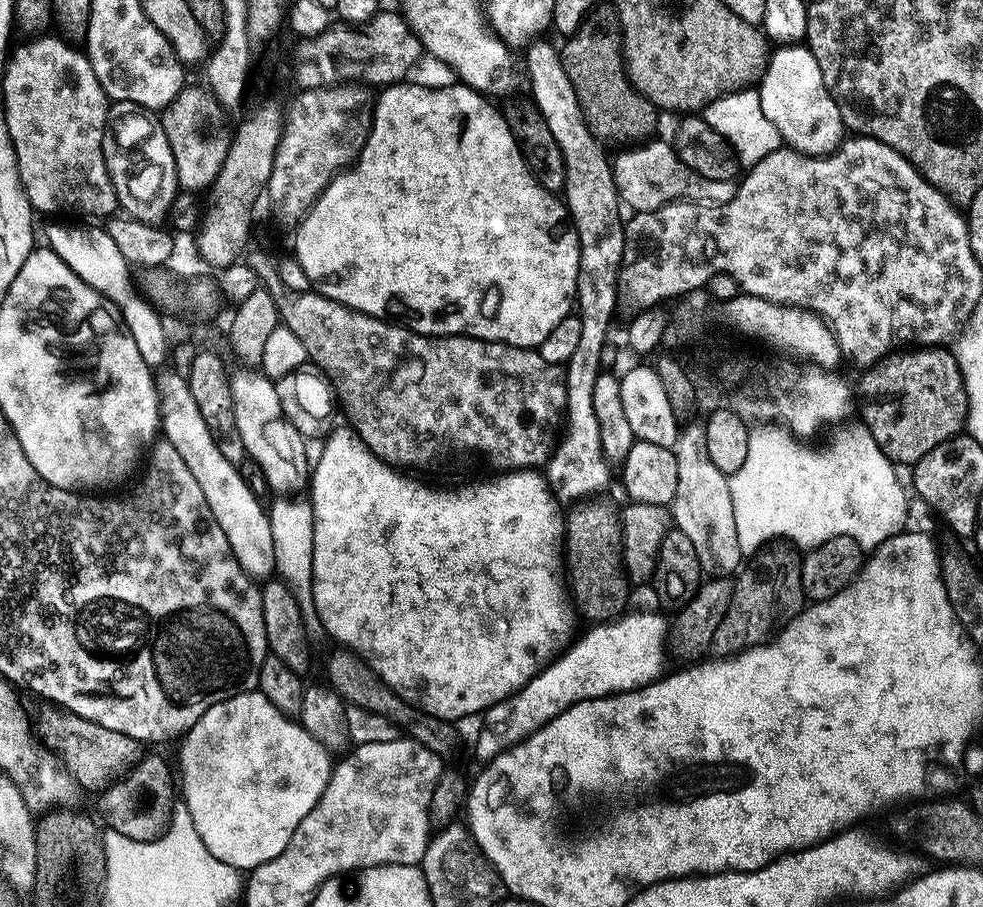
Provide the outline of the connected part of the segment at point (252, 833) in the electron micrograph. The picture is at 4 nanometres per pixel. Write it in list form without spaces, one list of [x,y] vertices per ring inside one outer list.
[[[259,690],[240,692],[237,696],[210,706],[210,710],[206,710],[204,717],[194,722],[194,726],[184,733],[179,744],[178,784],[182,789],[182,802],[187,806],[190,818],[194,822],[194,830],[198,830],[198,838],[202,838],[206,850],[210,850],[214,858],[218,858],[223,864],[229,864],[234,870],[243,870],[242,868],[247,864],[249,864],[247,868],[253,870],[259,864],[272,860],[286,848],[298,822],[302,822],[302,818],[310,812],[320,795],[324,793],[324,788],[328,785],[328,778],[332,775],[334,767],[333,761],[328,761],[330,759],[328,749],[323,748],[305,728],[300,727],[299,723],[284,716]]]

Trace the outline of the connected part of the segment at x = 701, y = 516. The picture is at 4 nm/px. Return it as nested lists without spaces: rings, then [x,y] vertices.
[[[693,422],[685,425],[676,437],[676,461],[678,462],[678,490],[670,505],[671,519],[675,527],[690,543],[694,545],[694,551],[698,553],[701,573],[708,578],[732,578],[735,577],[741,567],[742,553],[738,546],[738,530],[734,522],[734,502],[730,498],[730,486],[728,476],[714,462],[710,462],[710,454],[706,454],[706,430],[703,423]]]

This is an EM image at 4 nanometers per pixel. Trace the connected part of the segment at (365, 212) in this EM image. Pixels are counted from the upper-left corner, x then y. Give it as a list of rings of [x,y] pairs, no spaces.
[[[397,82],[391,86],[385,87],[384,92],[379,93],[378,99],[374,104],[374,115],[372,118],[372,132],[368,136],[364,148],[360,152],[360,158],[355,165],[349,167],[343,174],[336,176],[335,179],[328,184],[316,203],[308,209],[308,213],[304,215],[303,220],[312,220],[312,216],[332,216],[332,276],[328,276],[328,280],[332,280],[332,293],[328,298],[336,300],[340,304],[351,305],[351,307],[366,315],[387,318],[392,322],[399,322],[403,327],[411,328],[413,332],[417,332],[421,336],[473,336],[479,340],[501,340],[503,344],[510,346],[518,346],[519,348],[535,348],[539,349],[542,338],[553,329],[553,326],[566,315],[573,311],[574,301],[576,299],[576,283],[578,282],[578,270],[580,269],[580,243],[578,242],[578,234],[576,227],[568,215],[567,207],[559,195],[553,194],[549,189],[545,188],[539,179],[534,175],[528,163],[524,160],[524,155],[520,152],[520,148],[516,145],[516,139],[512,137],[512,131],[504,118],[504,113],[499,107],[495,108],[491,104],[487,95],[475,92],[469,88],[467,83],[448,84],[445,88],[423,88],[420,84],[408,84]]]

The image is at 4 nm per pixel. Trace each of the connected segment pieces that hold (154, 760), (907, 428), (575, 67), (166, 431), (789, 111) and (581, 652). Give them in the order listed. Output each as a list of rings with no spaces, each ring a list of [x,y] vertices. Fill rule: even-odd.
[[[145,755],[124,779],[104,789],[99,800],[104,807],[104,820],[111,831],[138,842],[156,840],[168,831],[178,803],[178,784],[174,779],[173,765],[171,768],[160,756]]]
[[[944,348],[944,360],[936,360],[936,372],[924,376],[924,388],[918,388],[918,398],[902,410],[900,422],[878,418],[875,440],[888,460],[898,466],[911,466],[942,441],[957,435],[967,421],[967,396],[963,390],[963,376],[955,355]]]
[[[597,3],[587,18],[563,41],[560,61],[574,86],[578,106],[588,129],[605,146],[639,146],[657,135],[657,108],[637,92],[624,70],[624,54],[620,43],[620,19],[611,3]],[[656,132],[656,133],[655,133]]]
[[[164,372],[155,377],[156,397],[160,403],[160,428],[163,439],[170,441],[190,472],[202,486],[202,494],[206,494],[206,506],[210,506],[210,514],[222,526],[222,534],[226,534],[226,542],[230,542],[230,550],[234,558],[242,566],[247,576],[268,578],[276,571],[275,542],[271,537],[271,522],[266,508],[260,505],[258,497],[252,493],[250,485],[244,481],[241,469],[237,465],[226,462],[222,458],[222,450],[218,450],[216,439],[210,434],[198,405],[194,403],[194,394],[190,394],[190,386],[183,375],[176,372]]]
[[[780,46],[771,53],[768,68],[758,84],[762,114],[774,122],[781,141],[807,156],[827,156],[840,147],[846,136],[840,107],[824,84],[822,70],[806,46]]]
[[[640,612],[637,616],[621,615],[611,622],[600,622],[584,637],[577,639],[563,654],[556,657],[548,667],[535,676],[525,688],[511,697],[510,705],[514,710],[512,714],[512,728],[510,734],[516,740],[523,739],[525,734],[532,733],[543,727],[543,724],[562,714],[570,706],[583,700],[599,700],[618,692],[632,692],[651,684],[661,675],[660,666],[666,661],[666,620],[660,616],[651,616],[648,612]]]

